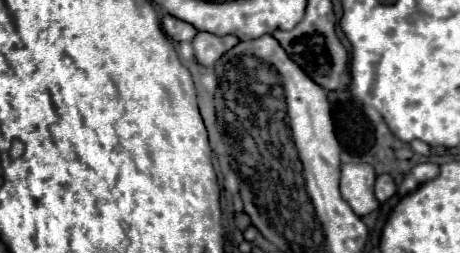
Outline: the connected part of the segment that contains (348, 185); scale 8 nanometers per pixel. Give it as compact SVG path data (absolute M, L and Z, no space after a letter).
M342 164L340 192L346 194L346 202L358 216L366 216L380 208L374 196L376 172L370 164Z

